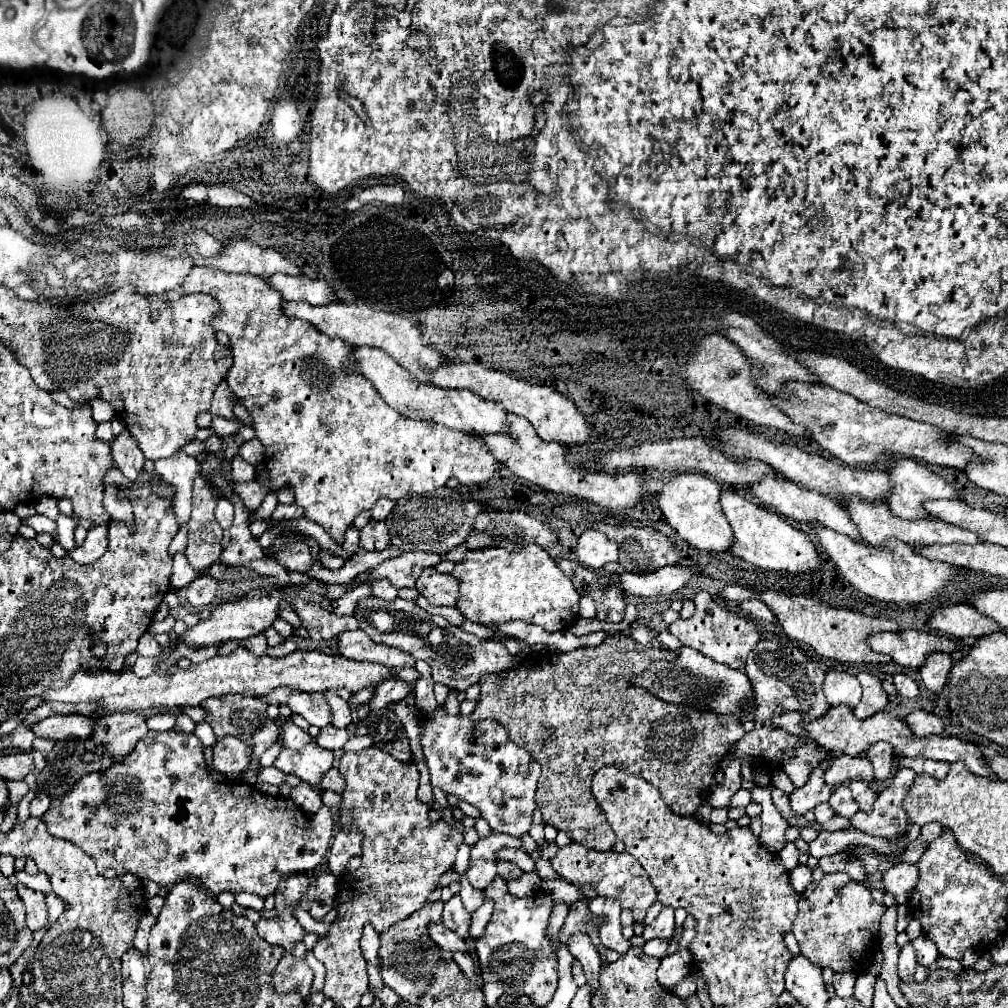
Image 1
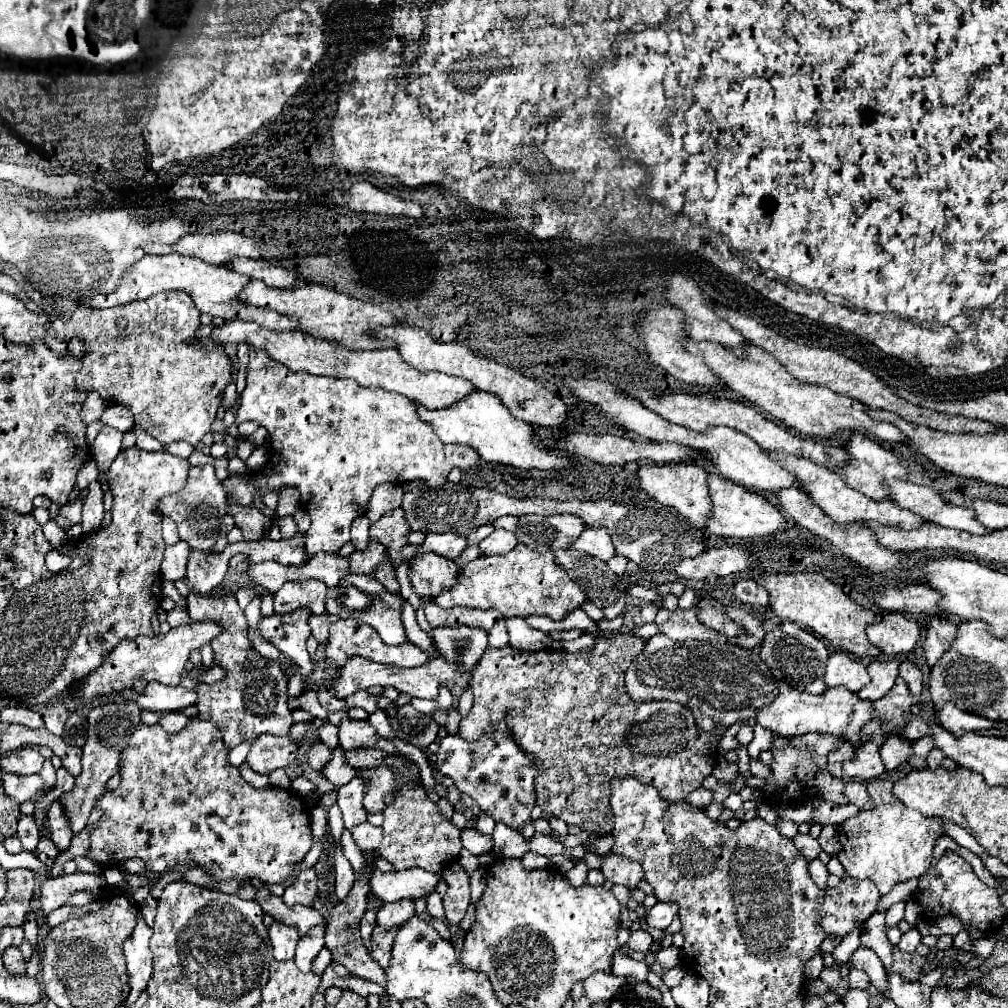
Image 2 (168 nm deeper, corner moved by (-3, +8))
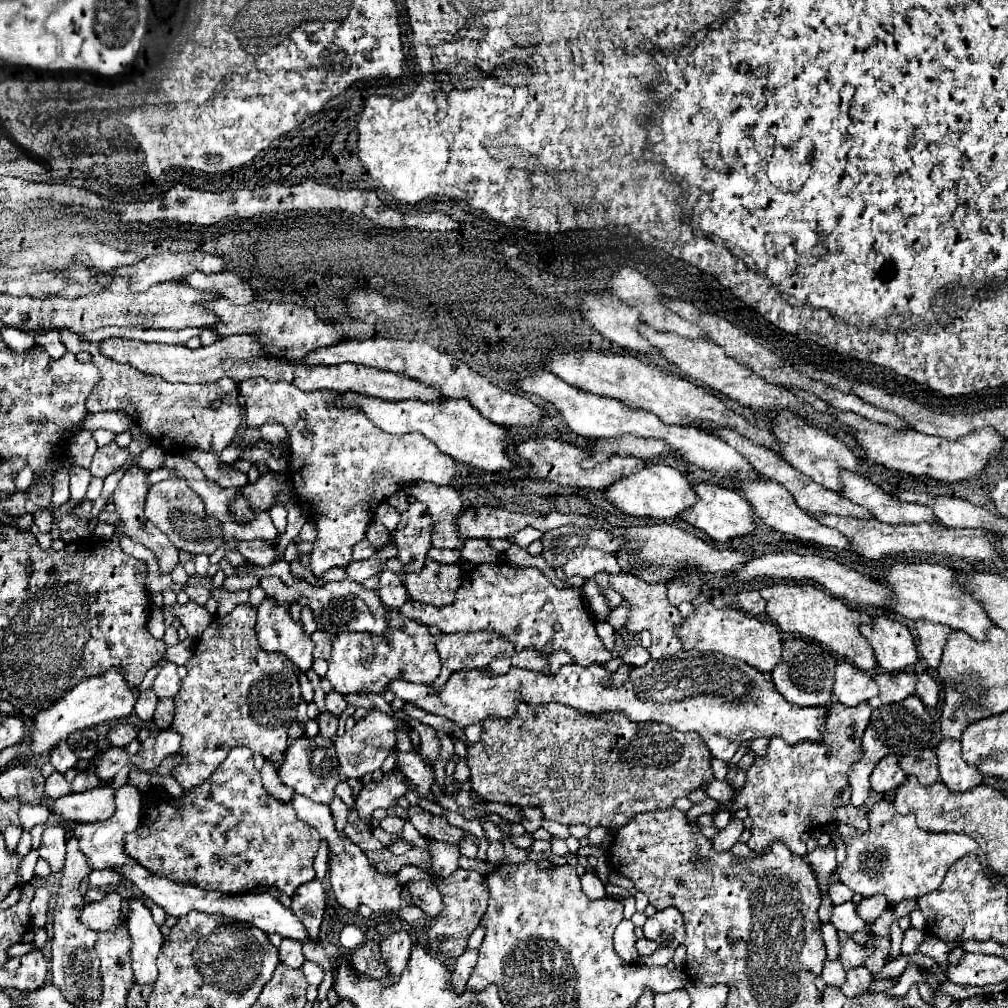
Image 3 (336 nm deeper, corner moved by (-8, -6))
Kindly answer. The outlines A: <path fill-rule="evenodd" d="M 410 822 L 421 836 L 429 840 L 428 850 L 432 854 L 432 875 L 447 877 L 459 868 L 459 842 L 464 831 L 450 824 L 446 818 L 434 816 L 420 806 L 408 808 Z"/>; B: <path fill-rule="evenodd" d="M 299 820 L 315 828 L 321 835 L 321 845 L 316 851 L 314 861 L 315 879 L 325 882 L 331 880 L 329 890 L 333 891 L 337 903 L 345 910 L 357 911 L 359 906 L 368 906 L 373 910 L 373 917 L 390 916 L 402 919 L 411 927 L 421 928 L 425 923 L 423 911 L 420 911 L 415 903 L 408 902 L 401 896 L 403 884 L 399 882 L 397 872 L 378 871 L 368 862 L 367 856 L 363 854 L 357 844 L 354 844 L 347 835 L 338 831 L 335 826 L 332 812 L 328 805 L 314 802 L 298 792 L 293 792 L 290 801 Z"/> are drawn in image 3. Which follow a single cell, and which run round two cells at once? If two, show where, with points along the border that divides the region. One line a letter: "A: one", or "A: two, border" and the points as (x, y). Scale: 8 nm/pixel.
A: two, border (429, 840), (434, 838), (457, 845)
B: two, border (322, 841), (325, 843), (327, 850), (327, 879)

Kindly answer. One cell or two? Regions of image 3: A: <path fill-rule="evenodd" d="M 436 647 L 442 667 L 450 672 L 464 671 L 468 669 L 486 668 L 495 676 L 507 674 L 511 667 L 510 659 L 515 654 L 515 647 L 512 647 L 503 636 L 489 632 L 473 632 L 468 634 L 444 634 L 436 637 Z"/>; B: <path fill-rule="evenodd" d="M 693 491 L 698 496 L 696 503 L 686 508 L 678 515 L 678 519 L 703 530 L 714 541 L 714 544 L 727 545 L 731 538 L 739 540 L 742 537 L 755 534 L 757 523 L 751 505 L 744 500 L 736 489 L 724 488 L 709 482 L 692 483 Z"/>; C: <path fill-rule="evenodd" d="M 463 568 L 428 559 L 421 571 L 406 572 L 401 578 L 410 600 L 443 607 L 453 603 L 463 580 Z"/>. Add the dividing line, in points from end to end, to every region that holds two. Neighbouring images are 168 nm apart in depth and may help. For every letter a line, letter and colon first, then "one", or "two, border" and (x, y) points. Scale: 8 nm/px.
A: two, border (509, 659), (506, 656), (497, 656), (486, 667)
B: one
C: one

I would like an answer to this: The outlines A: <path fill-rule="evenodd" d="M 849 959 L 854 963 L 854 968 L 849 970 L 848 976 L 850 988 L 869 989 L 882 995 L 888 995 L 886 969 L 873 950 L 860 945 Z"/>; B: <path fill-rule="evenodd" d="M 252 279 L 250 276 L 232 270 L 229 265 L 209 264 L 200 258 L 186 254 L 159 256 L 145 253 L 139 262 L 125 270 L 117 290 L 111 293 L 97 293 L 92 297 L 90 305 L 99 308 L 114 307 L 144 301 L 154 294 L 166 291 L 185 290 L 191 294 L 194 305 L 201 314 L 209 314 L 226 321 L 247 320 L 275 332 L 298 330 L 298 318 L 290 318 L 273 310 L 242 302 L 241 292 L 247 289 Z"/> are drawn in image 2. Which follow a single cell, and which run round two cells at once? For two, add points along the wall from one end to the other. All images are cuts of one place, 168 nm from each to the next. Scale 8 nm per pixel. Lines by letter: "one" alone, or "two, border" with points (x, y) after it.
A: two, border (854, 967), (858, 967), (864, 972), (872, 989)
B: one

